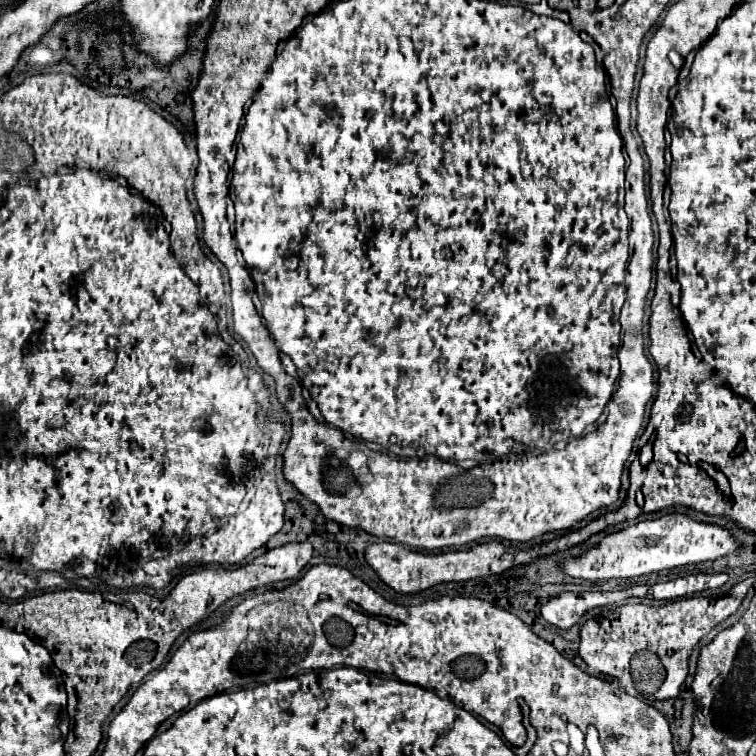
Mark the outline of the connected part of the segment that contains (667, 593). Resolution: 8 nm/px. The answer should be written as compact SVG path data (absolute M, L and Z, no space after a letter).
M726 573L686 575L686 577L666 581L666 583L652 585L652 597L654 599L680 599L680 597L700 593L700 591L706 591L706 589L716 589L716 587L724 585L726 581L728 581Z

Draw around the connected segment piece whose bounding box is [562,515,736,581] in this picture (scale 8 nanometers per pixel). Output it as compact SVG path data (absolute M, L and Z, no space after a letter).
M664 515L660 519L640 521L624 531L608 535L598 547L590 549L582 557L566 559L562 563L562 569L570 577L580 577L590 581L616 579L616 577L626 579L626 577L648 575L648 573L656 573L656 571L672 569L680 565L718 559L734 551L736 551L736 541L726 529L718 525L698 523L684 515Z

